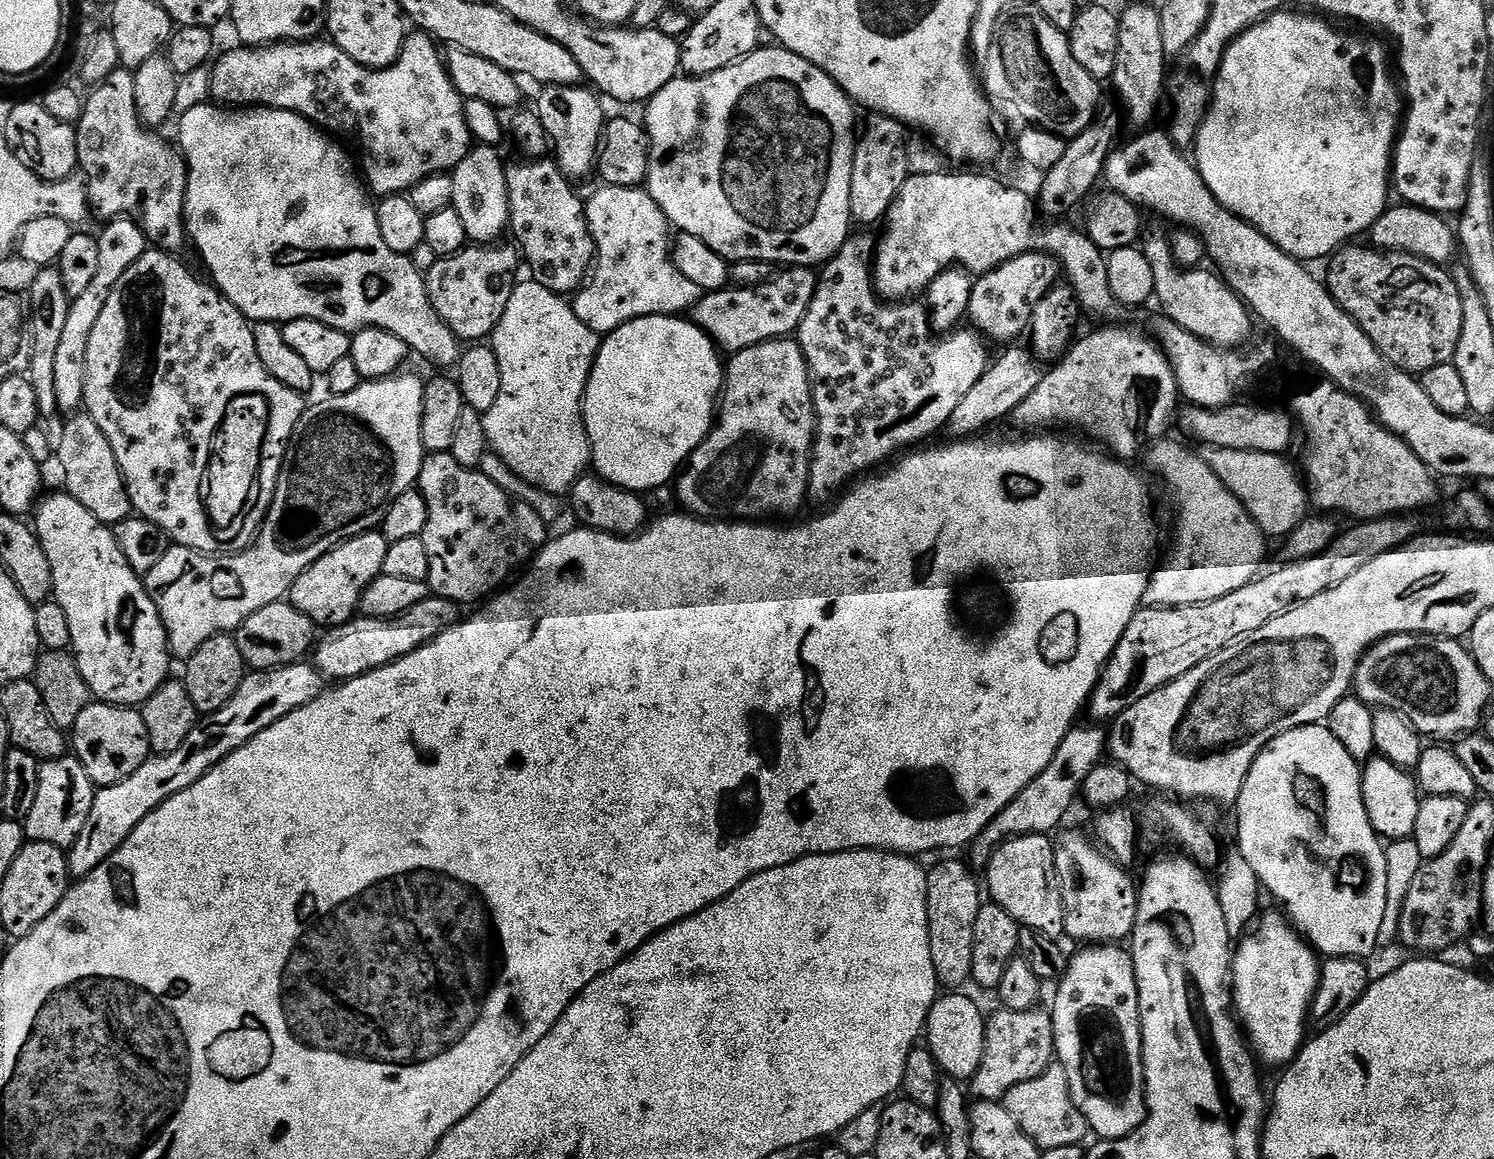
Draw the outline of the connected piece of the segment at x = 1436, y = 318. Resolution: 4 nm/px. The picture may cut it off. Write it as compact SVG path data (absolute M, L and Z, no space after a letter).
M1344 246L1327 261L1326 287L1338 306L1362 326L1374 346L1395 368L1422 374L1455 361L1458 338L1462 338L1462 298L1456 277L1447 267L1431 264L1405 252L1385 252L1375 246L1352 248Z

